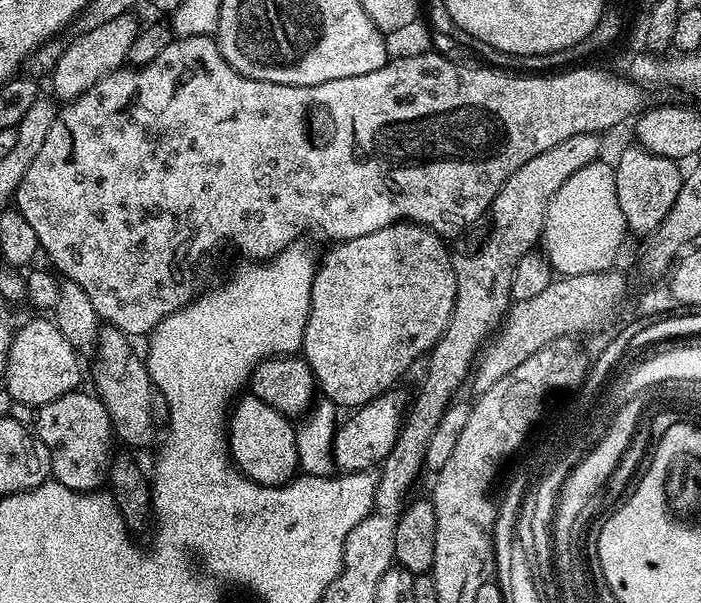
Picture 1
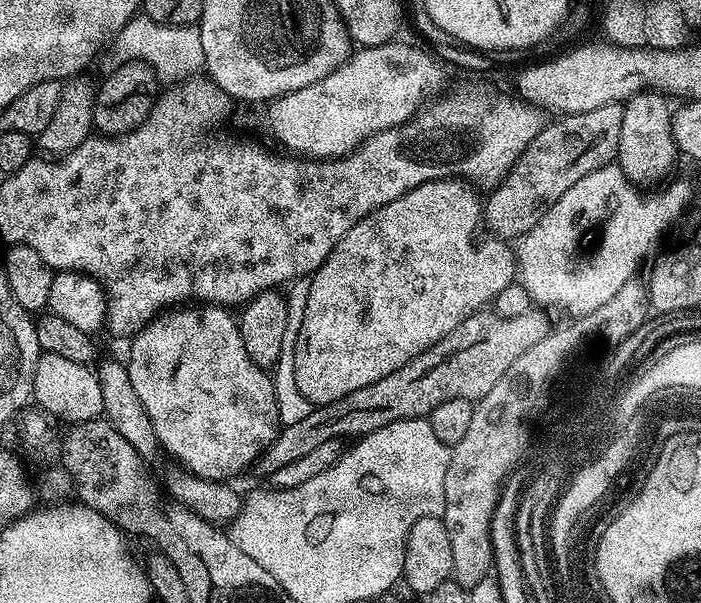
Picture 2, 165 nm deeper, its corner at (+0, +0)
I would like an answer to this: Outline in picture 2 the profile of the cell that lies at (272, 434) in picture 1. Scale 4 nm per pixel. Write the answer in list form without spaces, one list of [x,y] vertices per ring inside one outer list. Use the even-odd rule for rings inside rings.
[[[188,306],[183,310],[165,311],[163,314],[157,315],[155,320],[151,320],[141,332],[137,332],[135,336],[131,337],[132,349],[129,350],[128,357],[126,357],[130,383],[134,385],[138,399],[142,401],[142,406],[154,426],[154,434],[160,439],[161,447],[166,452],[168,450],[175,461],[190,469],[198,478],[219,480],[221,482],[231,481],[233,479],[231,476],[236,476],[239,472],[247,473],[255,464],[256,459],[272,445],[272,439],[275,438],[278,431],[273,377],[265,369],[257,366],[250,358],[250,354],[246,354],[246,346],[240,337],[240,325],[237,317],[235,315],[231,316],[228,312],[231,311],[224,306]]]

